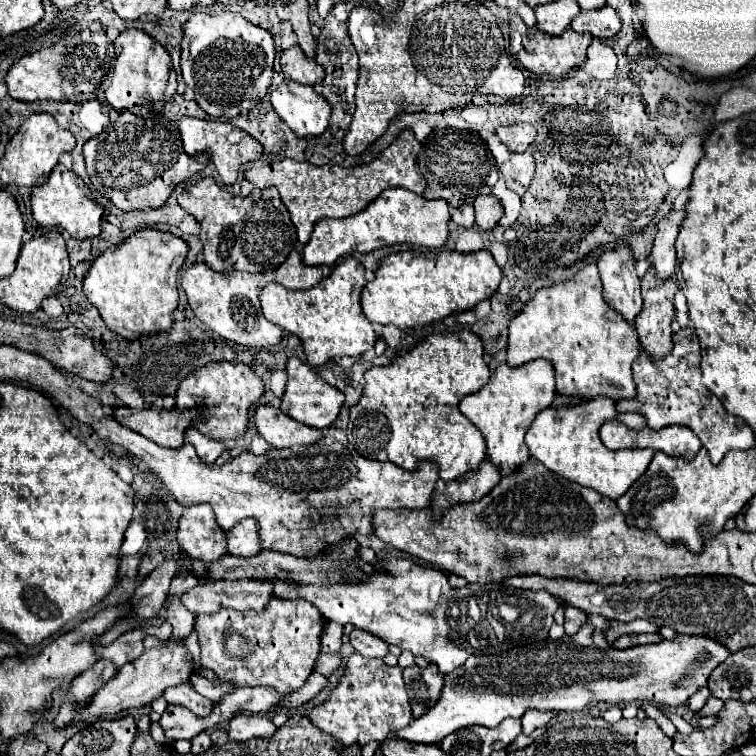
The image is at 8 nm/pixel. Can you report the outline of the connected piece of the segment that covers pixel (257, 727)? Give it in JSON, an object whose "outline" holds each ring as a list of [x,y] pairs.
{"outline":[[[240,712],[232,720],[228,720],[228,738],[230,740],[250,740],[250,738],[264,738],[272,736],[276,726],[270,718],[258,716],[258,714],[246,714]]]}

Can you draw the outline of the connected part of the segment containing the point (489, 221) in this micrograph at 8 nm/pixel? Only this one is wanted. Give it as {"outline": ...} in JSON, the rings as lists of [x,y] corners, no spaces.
{"outline":[[[492,194],[490,196],[478,196],[472,206],[476,210],[476,226],[480,226],[482,230],[492,230],[504,214],[502,204]]]}

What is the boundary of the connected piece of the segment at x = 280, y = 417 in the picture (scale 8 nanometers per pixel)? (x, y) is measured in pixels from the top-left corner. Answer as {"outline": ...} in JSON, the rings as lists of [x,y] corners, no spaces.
{"outline":[[[258,406],[254,412],[254,422],[258,434],[272,448],[292,448],[304,444],[316,444],[322,438],[322,430],[310,428],[288,418],[282,410],[274,406]]]}

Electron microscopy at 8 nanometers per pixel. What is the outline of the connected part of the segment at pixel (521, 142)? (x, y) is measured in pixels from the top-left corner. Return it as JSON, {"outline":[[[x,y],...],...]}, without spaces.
{"outline":[[[516,122],[496,128],[496,136],[510,152],[526,152],[536,138],[536,128],[528,122]]]}

